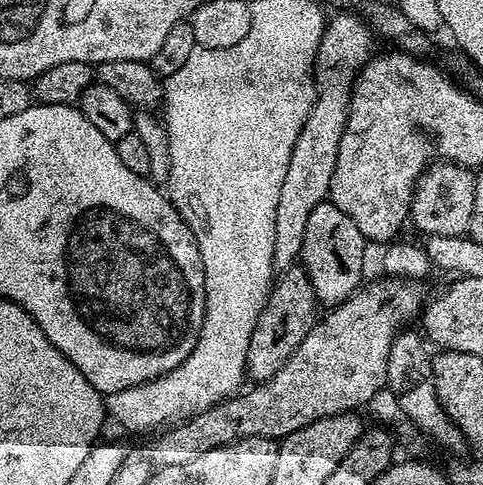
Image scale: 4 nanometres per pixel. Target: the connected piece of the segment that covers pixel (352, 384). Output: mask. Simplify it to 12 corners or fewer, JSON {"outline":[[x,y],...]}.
{"outline":[[415,278],[364,283],[281,370],[160,431],[156,469],[367,406]]}

